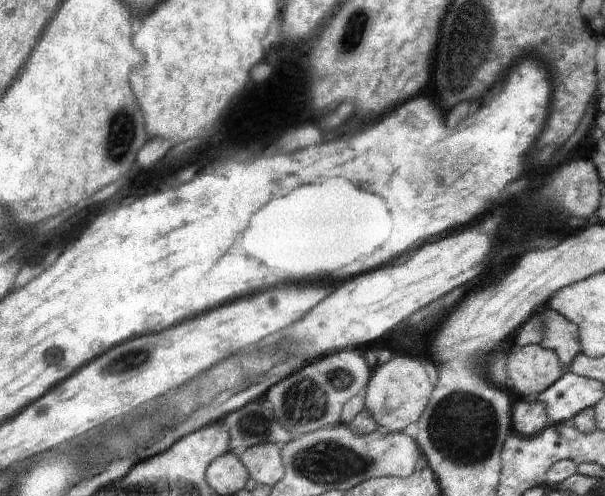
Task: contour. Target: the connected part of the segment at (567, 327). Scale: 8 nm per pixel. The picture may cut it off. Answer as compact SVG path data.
M554 310L545 311L540 318L544 322L545 334L540 346L557 351L558 358L568 369L574 356L581 352L578 327Z

